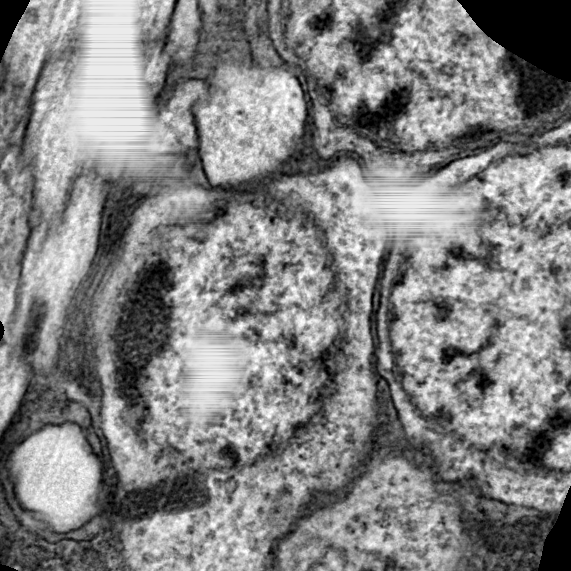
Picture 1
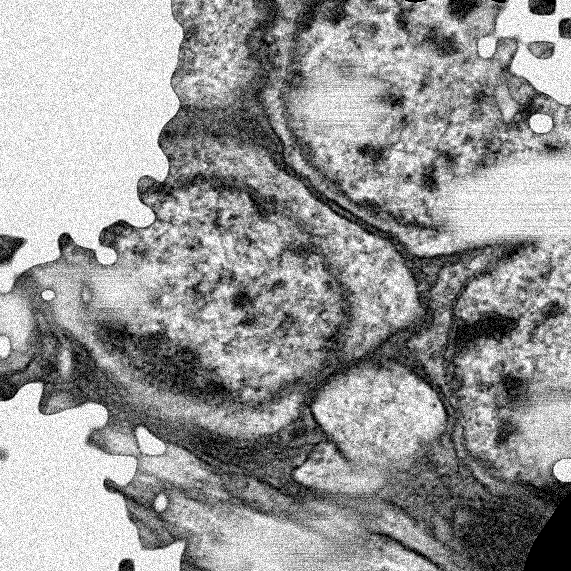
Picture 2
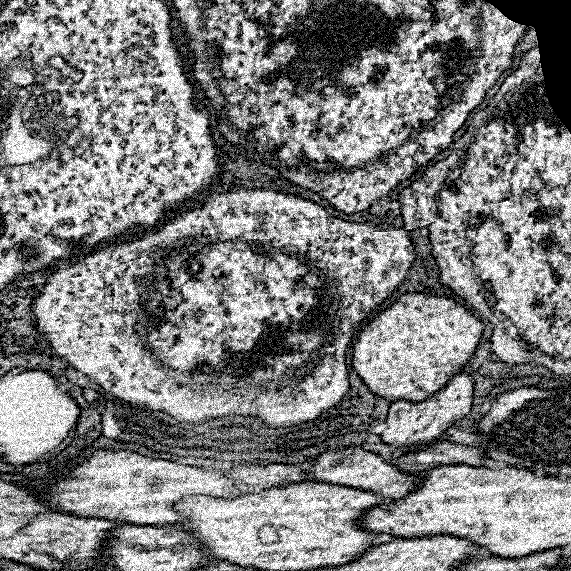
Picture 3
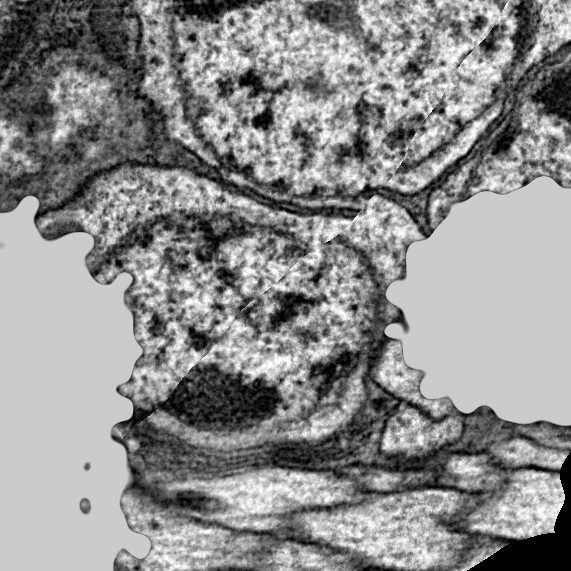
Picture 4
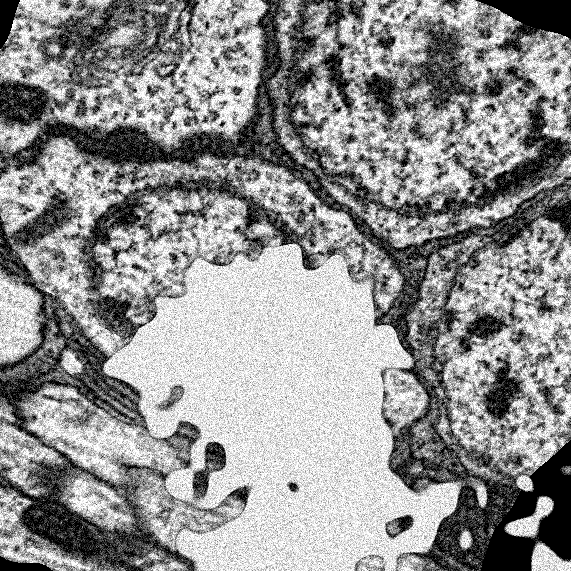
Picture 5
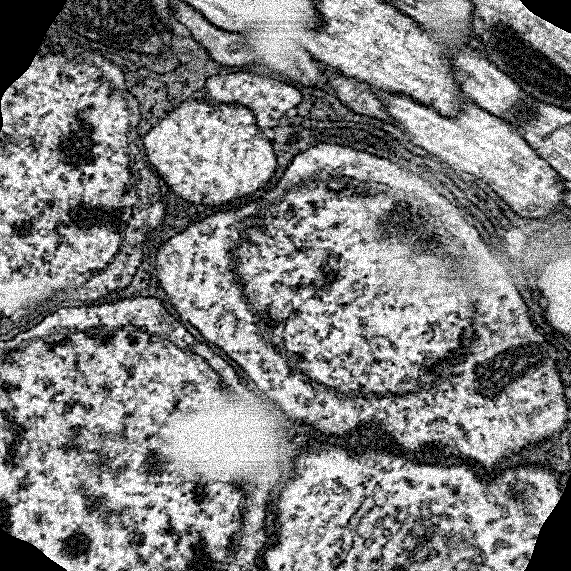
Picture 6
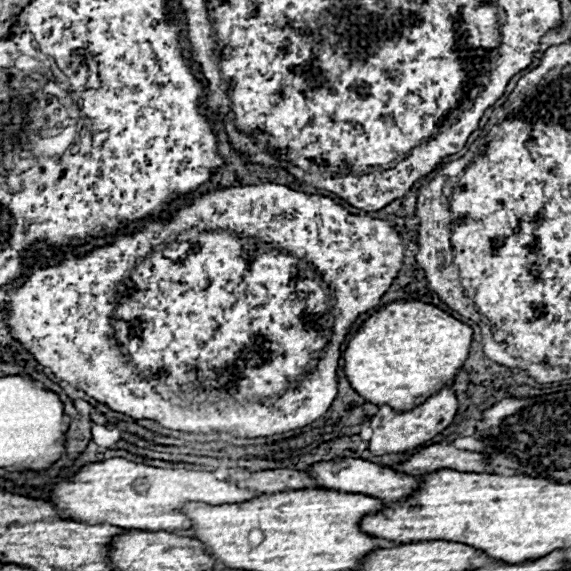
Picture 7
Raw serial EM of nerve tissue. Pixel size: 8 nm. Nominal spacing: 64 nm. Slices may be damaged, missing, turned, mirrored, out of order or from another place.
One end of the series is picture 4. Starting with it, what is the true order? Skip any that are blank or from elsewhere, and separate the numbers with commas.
4, 1, 2, 6, 5, 7, 3

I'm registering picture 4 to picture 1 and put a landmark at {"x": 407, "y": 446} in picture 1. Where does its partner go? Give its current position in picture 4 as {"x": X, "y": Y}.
{"x": 162, "y": 131}

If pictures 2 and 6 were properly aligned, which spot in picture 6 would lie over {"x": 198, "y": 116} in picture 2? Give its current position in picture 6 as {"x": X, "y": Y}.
{"x": 351, "y": 464}

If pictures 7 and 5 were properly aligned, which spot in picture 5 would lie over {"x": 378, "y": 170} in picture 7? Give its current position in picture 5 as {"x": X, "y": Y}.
{"x": 406, "y": 210}

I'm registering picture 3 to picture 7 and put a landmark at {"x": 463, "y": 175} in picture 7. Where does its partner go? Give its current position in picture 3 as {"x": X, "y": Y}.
{"x": 449, "y": 178}

